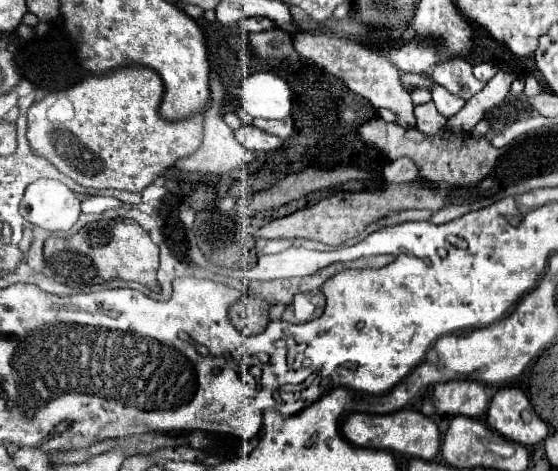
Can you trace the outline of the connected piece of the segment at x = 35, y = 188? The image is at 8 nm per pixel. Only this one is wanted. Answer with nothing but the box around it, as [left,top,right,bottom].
[21,179,81,231]

